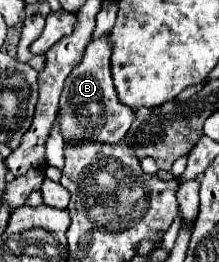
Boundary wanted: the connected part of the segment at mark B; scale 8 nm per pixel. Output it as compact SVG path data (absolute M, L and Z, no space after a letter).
M104 34L92 40L86 46L82 62L70 72L66 78L66 86L60 96L60 110L62 110L62 136L64 140L102 140L106 144L116 144L126 136L132 126L134 112L124 104L118 104L118 96L110 76L110 56L112 56L112 42L108 40L110 34Z

